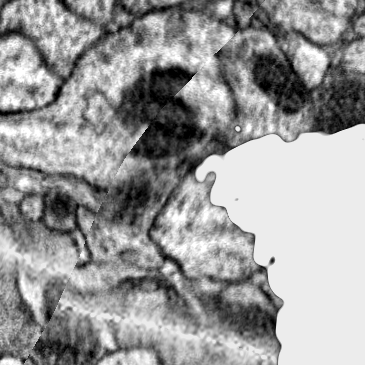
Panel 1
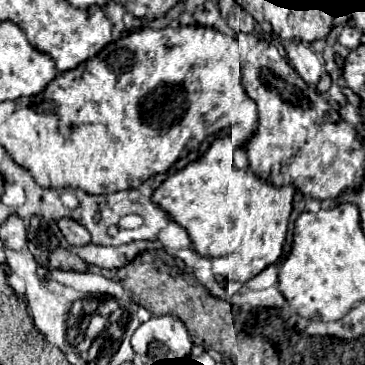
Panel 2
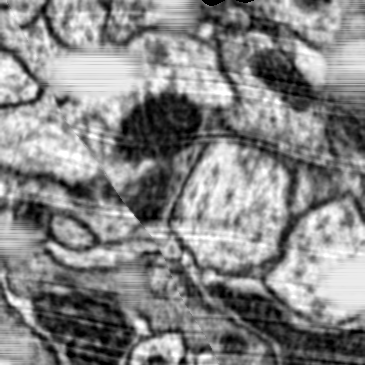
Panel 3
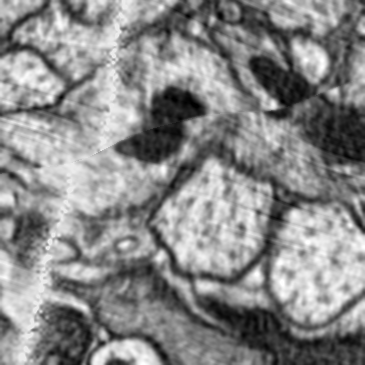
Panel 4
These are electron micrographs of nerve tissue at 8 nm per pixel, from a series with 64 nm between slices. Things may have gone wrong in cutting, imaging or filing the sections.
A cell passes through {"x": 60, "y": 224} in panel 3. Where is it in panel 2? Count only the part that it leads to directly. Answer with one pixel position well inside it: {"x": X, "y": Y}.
{"x": 75, "y": 234}

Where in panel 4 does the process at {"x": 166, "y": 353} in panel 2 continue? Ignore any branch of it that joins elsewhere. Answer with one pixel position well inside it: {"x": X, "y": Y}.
{"x": 125, "y": 361}

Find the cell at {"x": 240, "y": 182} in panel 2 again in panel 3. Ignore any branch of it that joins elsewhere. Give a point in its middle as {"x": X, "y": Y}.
{"x": 227, "y": 206}

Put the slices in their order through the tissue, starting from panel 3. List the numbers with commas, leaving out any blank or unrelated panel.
3, 1, 4, 2

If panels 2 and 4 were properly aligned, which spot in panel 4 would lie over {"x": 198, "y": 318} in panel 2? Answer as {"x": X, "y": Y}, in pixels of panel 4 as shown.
{"x": 180, "y": 344}

